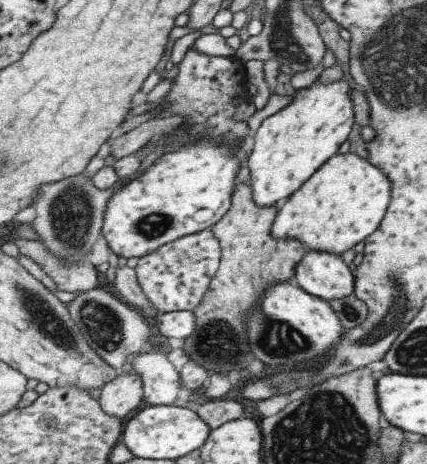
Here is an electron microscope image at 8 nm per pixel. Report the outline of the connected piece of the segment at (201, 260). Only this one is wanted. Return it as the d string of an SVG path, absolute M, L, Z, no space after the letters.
M208 228L166 243L158 251L139 258L135 267L136 275L144 294L160 312L194 312L211 289L212 278L219 273L222 255L223 247L219 239L215 232Z

